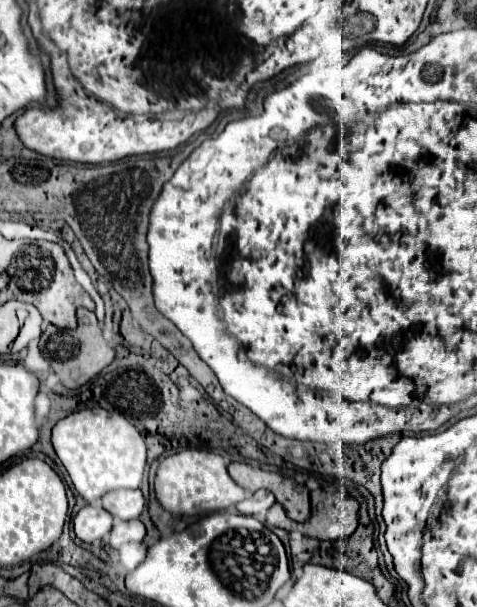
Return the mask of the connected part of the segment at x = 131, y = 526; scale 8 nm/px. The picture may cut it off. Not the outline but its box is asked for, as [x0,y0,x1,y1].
[109,519,145,549]

